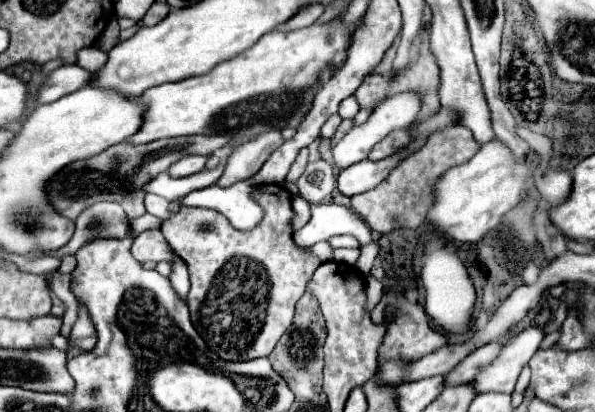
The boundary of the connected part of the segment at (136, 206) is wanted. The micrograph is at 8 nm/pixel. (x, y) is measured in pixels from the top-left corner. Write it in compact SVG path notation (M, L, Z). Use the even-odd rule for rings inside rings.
M222 135L214 137L174 137L174 139L162 139L162 141L152 141L146 145L132 145L130 141L112 145L110 149L84 159L84 161L74 161L66 165L60 173L56 173L48 183L46 183L46 197L50 205L68 219L76 219L86 207L98 203L98 201L116 201L124 207L128 219L140 217L146 213L144 209L144 191L142 187L152 181L158 173L166 171L174 161L186 155L210 155L224 147L230 139Z

